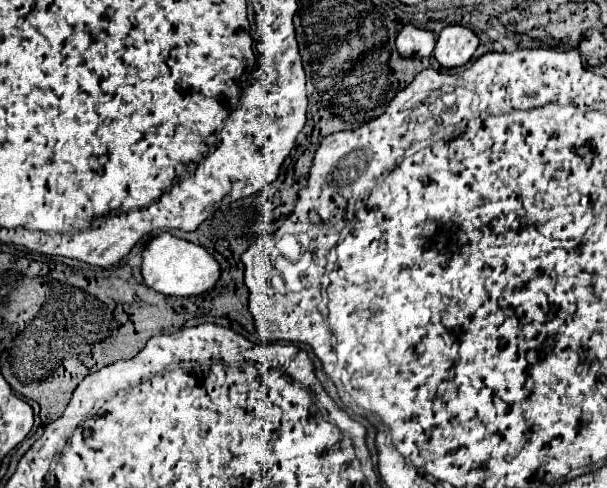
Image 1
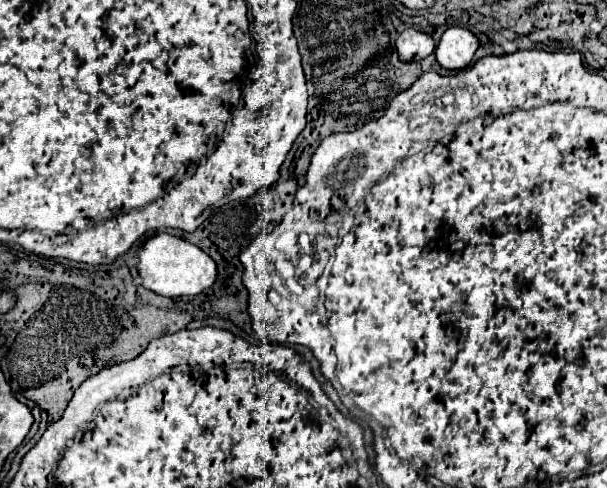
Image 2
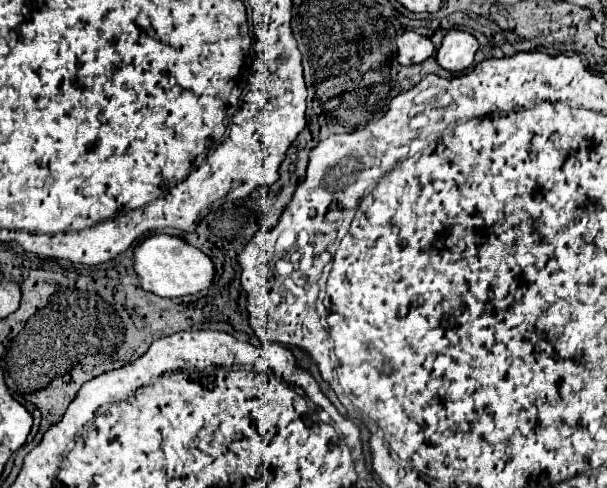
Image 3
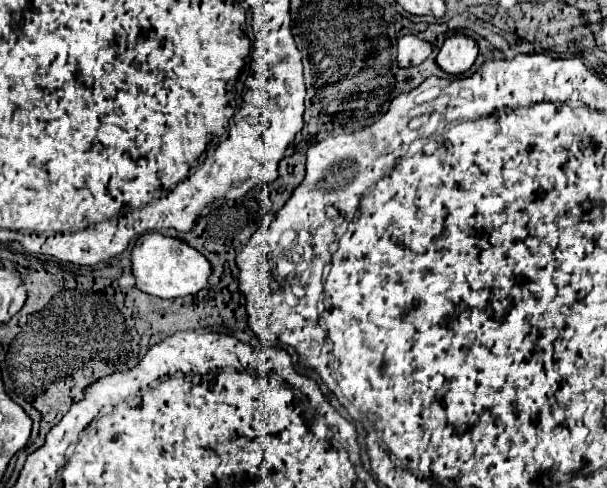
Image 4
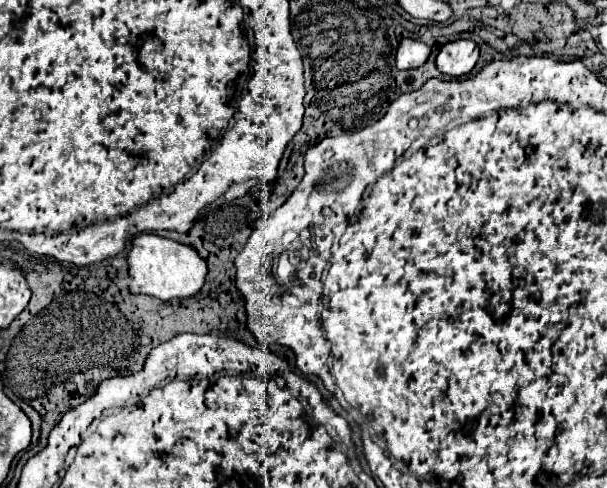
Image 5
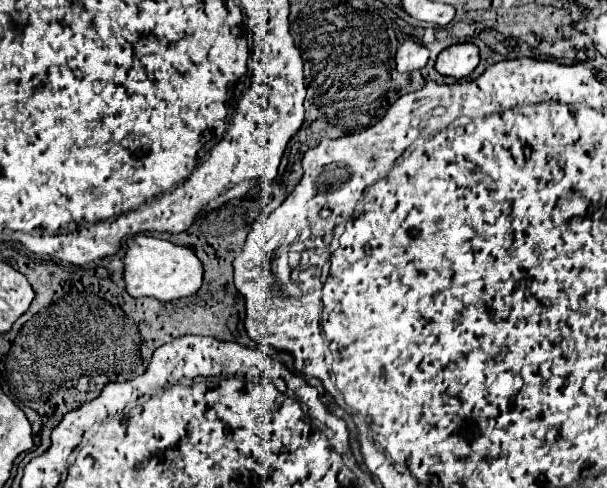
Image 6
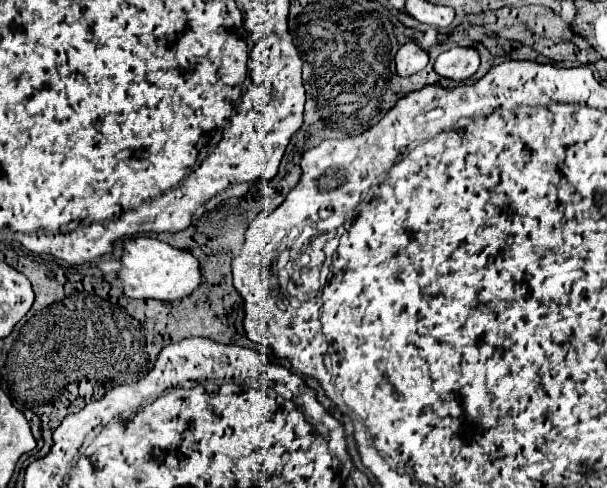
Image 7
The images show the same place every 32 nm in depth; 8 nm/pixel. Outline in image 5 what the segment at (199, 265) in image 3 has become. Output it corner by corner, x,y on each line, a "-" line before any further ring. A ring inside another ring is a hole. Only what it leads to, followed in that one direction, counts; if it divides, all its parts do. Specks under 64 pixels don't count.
138,234
132,240
132,250
128,252
128,264
132,276
130,290
160,300
194,296
204,286
208,274
206,260
192,246
180,244
170,238
162,238
158,234

